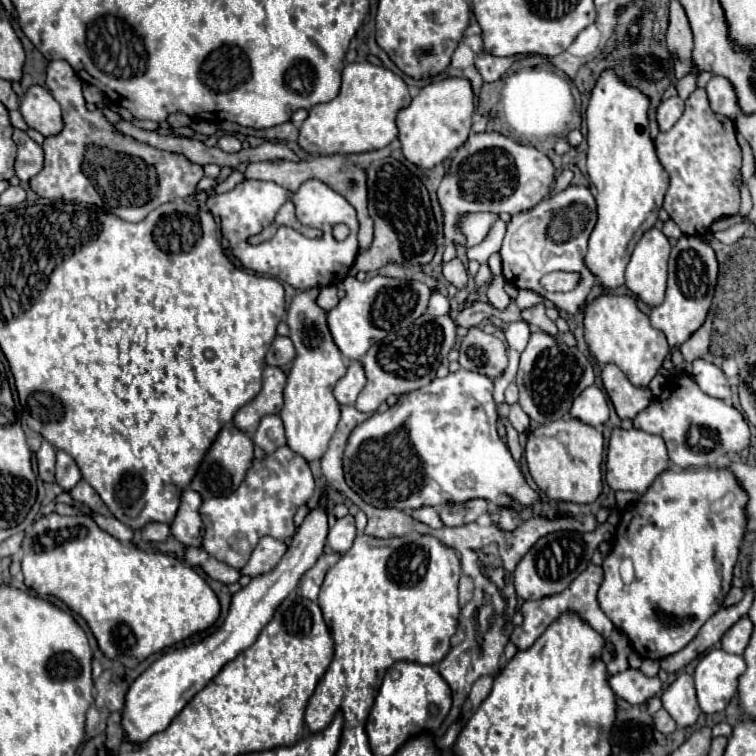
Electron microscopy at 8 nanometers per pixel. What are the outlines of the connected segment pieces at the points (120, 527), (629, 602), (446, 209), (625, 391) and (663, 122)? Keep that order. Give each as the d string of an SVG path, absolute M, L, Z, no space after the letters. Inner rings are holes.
M89 513L87 517L91 517L97 525L99 525L99 529L103 529L103 531L107 531L109 535L113 535L115 539L119 539L121 543L129 543L131 539L133 539L133 531L127 527L127 525L123 525L121 521L117 521L113 515L109 515L109 517L103 517L103 515L95 515L95 513Z
M727 467L705 469L667 469L653 485L641 495L631 511L621 517L611 553L603 561L603 583L597 593L601 611L613 621L613 625L627 635L633 651L643 659L663 659L683 649L705 621L717 613L725 595L731 589L733 567L739 557L743 537L747 535L747 501L749 495L741 487L739 479ZM623 559L631 559L635 565L633 583L625 583L619 575Z
M469 133L467 143L463 145L461 157L451 159L451 167L445 173L437 197L443 211L443 233L445 239L459 245L465 245L465 237L457 231L457 217L463 213L491 211L491 213L509 213L519 215L533 209L551 189L555 181L553 161L535 147L525 147L501 133Z
M605 365L601 371L601 377L603 377L603 387L605 387L619 419L633 419L653 399L649 389L633 387L617 365Z
M677 95L665 99L665 101L659 105L659 109L657 109L659 131L669 131L669 129L677 123L677 119L681 117L683 107L685 107L685 103L683 103Z

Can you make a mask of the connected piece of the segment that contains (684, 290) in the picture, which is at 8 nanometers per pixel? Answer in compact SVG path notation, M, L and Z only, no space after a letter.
M681 235L677 245L671 249L671 257L669 257L669 279L667 279L665 301L663 305L655 307L649 315L651 325L665 333L671 347L679 347L681 343L685 343L703 325L713 301L717 273L719 273L719 263L715 251L699 237Z

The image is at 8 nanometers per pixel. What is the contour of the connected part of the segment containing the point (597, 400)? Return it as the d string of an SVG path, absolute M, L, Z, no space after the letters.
M595 385L587 387L581 395L575 397L573 407L571 407L571 417L593 427L601 427L603 423L607 423L609 405L607 405L605 393Z

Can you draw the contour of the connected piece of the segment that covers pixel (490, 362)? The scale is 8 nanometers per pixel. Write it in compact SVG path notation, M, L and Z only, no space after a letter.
M471 329L459 345L459 365L467 371L497 379L507 369L507 345L483 329Z

